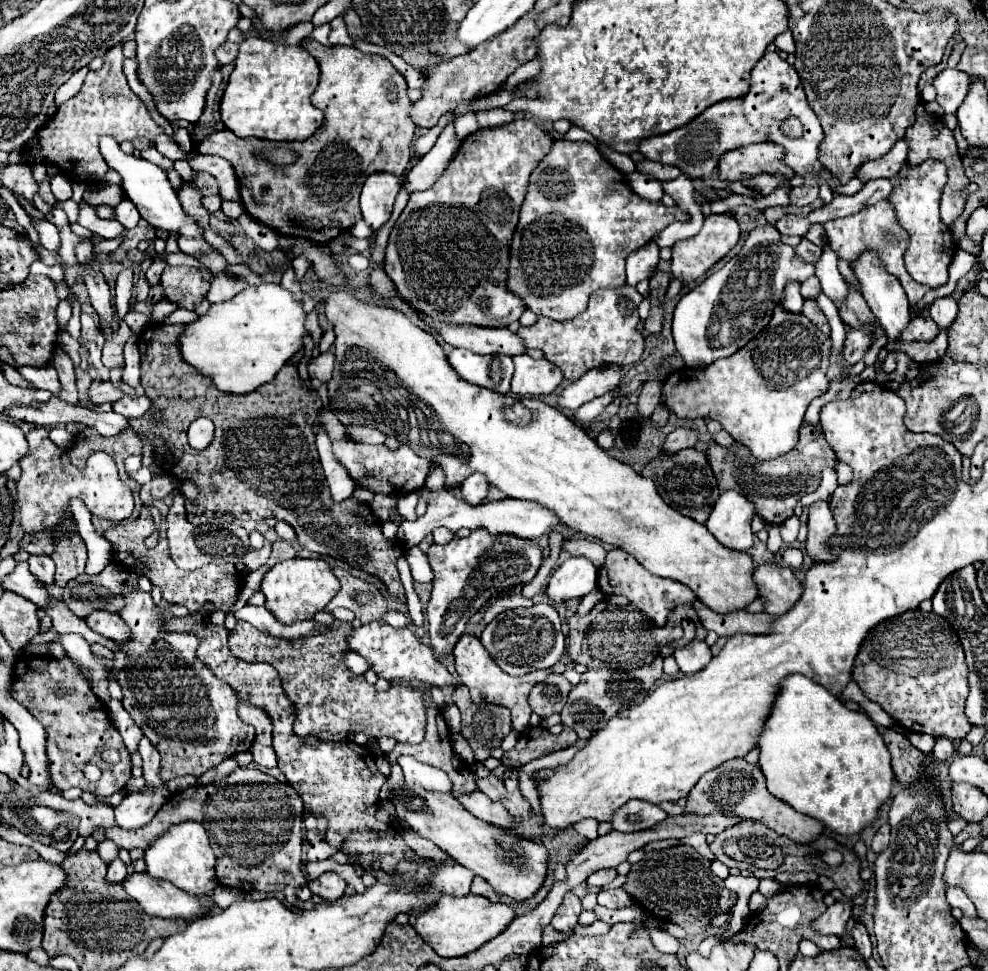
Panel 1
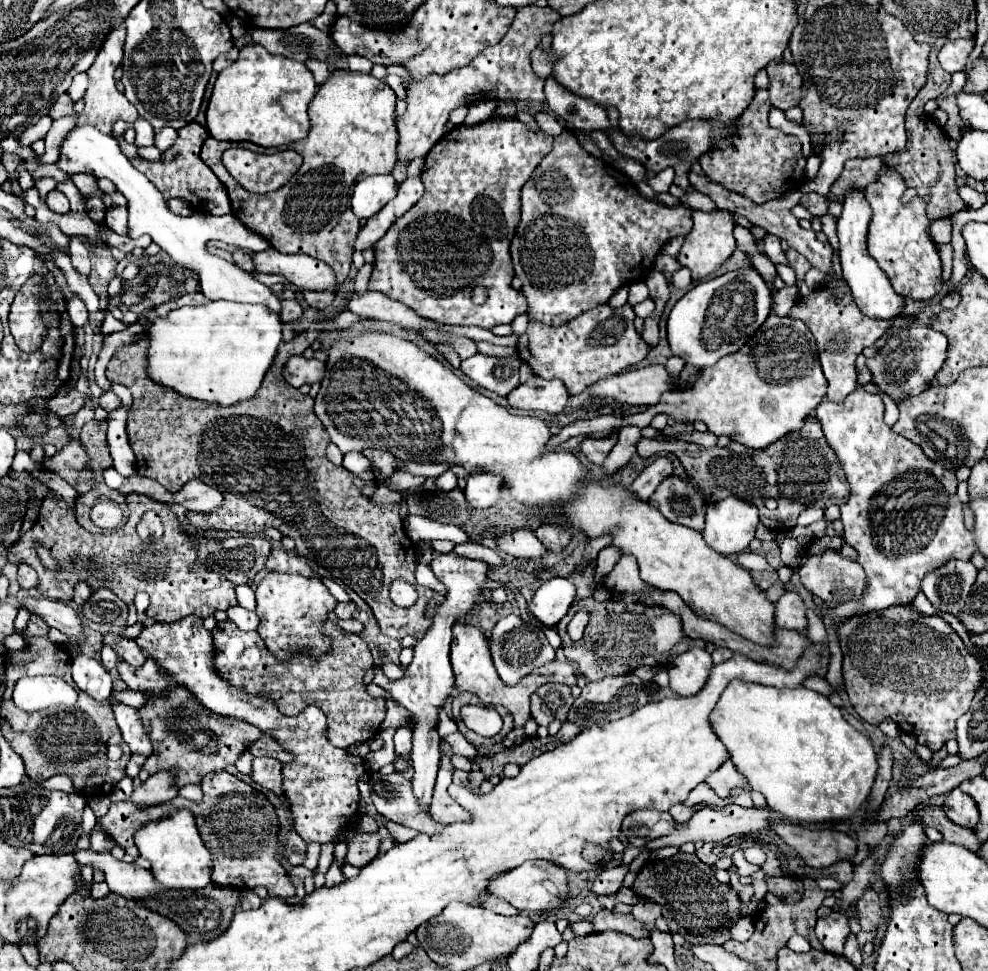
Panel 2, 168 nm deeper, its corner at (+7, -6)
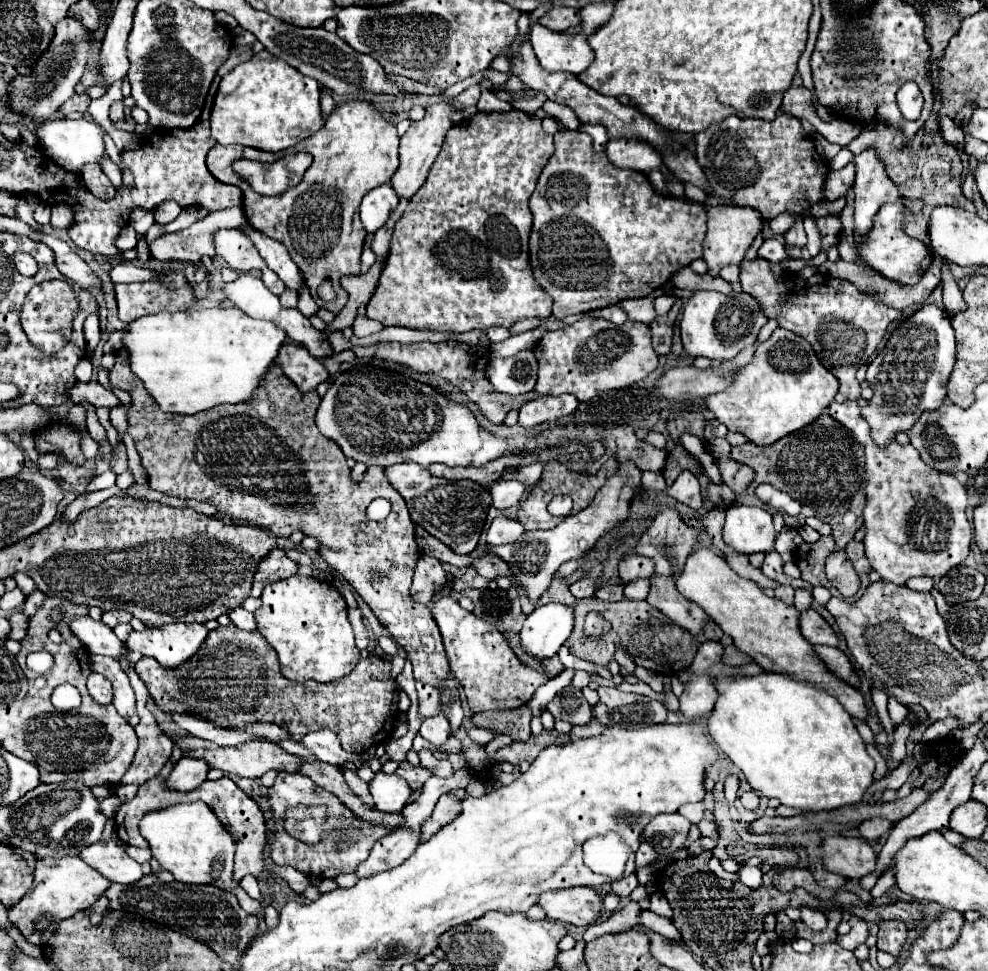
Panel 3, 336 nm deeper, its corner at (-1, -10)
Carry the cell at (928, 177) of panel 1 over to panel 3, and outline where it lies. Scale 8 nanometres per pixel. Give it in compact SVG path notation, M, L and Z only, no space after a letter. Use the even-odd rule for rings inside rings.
M895 202L895 204L885 204L873 218L873 226L865 236L857 236L859 238L859 256L865 260L865 264L869 264L875 272L879 272L881 276L903 284L903 286L915 286L923 272L929 268L933 256L929 252L929 248L907 236L901 228L905 218L905 210L903 210L903 202Z

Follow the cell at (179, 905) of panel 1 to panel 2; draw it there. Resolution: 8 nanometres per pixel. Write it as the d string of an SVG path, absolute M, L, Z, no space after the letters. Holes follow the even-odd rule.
M75 850L75 860L83 864L91 864L95 870L105 872L105 880L111 892L143 902L147 898L155 898L157 882L149 870L139 868L137 864L125 864L115 860L109 852L91 852L91 850Z

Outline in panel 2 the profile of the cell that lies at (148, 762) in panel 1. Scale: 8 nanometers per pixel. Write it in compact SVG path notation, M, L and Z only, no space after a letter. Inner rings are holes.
M113 702L111 706L113 706L115 720L119 724L119 730L123 734L123 740L127 742L131 752L133 754L143 754L145 758L149 758L153 754L153 748L151 748L149 736L145 734L143 726L141 726L139 712L131 706L117 704L117 702Z

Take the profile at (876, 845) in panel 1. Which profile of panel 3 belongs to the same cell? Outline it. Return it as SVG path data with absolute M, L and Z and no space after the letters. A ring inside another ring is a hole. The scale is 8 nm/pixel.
M871 818L871 820L865 820L859 824L859 832L865 840L879 840L887 830L891 828L891 822L889 820L881 820L881 818Z

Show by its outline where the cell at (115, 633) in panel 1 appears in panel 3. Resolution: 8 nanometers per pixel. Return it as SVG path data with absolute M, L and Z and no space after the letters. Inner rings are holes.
M219 626L211 630L203 642L203 646L189 658L187 664L177 666L175 670L167 670L165 666L159 666L155 658L141 658L135 664L135 672L139 678L145 682L151 698L155 704L165 712L177 712L177 714L195 714L201 718L207 718L215 722L215 726L221 728L239 728L247 724L257 724L257 722L267 722L267 724L277 724L287 734L295 740L301 742L301 738L309 732L329 728L333 730L345 752L355 752L363 754L369 750L373 744L383 744L391 738L393 734L393 722L397 720L397 702L399 702L399 688L395 680L391 678L391 660L389 658L377 658L369 656L369 660L361 660L351 674L333 680L333 682L291 682L287 680L281 670L279 670L279 658L275 650L267 644L267 640L257 632L245 632L239 630L237 626Z

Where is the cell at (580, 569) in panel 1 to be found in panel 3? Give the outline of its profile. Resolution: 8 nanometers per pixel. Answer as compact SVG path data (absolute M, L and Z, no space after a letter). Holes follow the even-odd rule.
M551 602L527 616L521 628L521 648L525 654L543 662L553 658L573 630L573 614L565 604Z

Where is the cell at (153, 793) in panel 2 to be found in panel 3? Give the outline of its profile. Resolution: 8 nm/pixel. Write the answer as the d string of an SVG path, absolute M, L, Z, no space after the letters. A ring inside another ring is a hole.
M183 756L169 780L167 780L167 786L173 788L173 790L179 790L179 792L189 792L189 790L195 790L199 784L203 784L207 780L207 772L211 768L207 766L207 762L203 760L195 760L195 758L189 758L189 756Z

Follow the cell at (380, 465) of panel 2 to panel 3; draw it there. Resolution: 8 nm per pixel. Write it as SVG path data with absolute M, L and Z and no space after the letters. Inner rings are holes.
M403 462L385 468L391 486L405 498L411 520L423 526L431 536L447 544L455 554L471 554L479 542L487 510L491 506L491 492L471 480L447 480L431 476L427 468L415 462Z

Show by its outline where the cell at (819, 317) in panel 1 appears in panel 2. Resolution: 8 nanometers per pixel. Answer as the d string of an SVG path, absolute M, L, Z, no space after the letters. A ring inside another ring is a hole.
M789 248L787 252L787 262L791 264L791 268L795 270L795 276L797 276L797 286L803 282L803 276L805 276L805 272L811 268L811 264L807 264L807 260L797 252L797 250L793 250L793 248Z

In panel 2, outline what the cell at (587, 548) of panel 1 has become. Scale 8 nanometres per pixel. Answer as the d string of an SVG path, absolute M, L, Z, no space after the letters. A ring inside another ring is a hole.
M517 530L513 534L505 534L497 538L497 544L503 552L515 556L515 558L541 558L547 548L543 546L543 542L539 542L539 538L535 538L533 530Z

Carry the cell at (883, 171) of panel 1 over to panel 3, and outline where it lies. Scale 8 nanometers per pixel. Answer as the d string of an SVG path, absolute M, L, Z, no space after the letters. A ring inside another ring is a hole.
M847 164L841 170L831 170L825 178L825 184L823 184L825 198L837 200L839 196L847 194L847 190L853 186L853 178L855 178L855 166L853 164Z

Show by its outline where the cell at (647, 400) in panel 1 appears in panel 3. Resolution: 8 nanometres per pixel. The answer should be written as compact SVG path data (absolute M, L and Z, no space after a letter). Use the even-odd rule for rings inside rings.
M631 462L621 464L619 472L607 480L607 484L597 492L595 500L585 510L567 516L553 530L547 532L529 530L523 534L523 538L519 538L519 542L497 546L493 548L493 552L507 562L511 574L517 578L517 584L523 588L525 596L531 602L537 602L551 586L551 580L563 562L583 556L601 536L605 536L613 528L619 528L629 518L629 502L639 488L641 488L641 470Z

